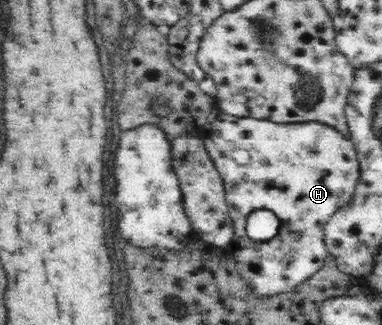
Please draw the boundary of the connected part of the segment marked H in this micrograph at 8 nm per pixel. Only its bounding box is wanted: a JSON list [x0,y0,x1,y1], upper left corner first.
[202,105,358,294]

